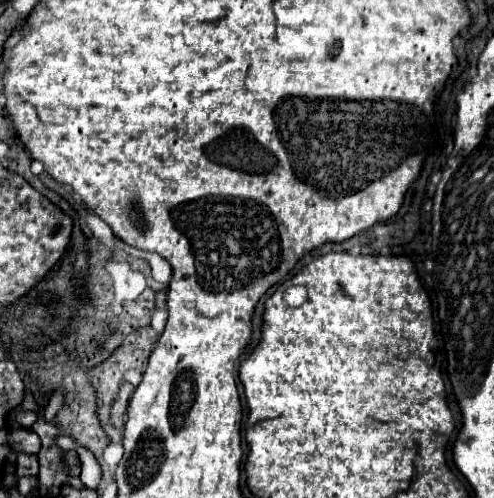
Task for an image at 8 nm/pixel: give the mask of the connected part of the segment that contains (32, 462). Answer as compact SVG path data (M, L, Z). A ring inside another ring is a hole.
M16 451L16 475L36 475L36 473L38 473L36 455Z

